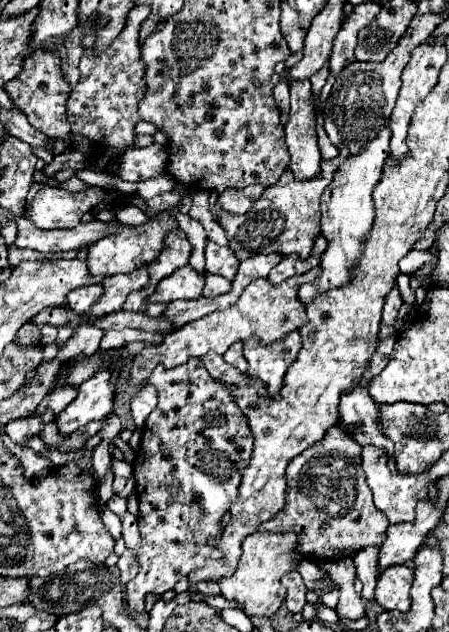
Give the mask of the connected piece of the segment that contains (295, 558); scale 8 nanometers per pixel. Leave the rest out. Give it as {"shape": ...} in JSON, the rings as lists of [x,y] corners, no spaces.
{"shape":[[[255,532],[243,540],[243,556],[239,560],[237,572],[219,582],[221,596],[227,600],[237,600],[243,606],[243,612],[253,616],[273,616],[279,606],[285,602],[285,588],[281,586],[281,576],[293,572],[305,556],[297,552],[297,536],[295,532]]]}

